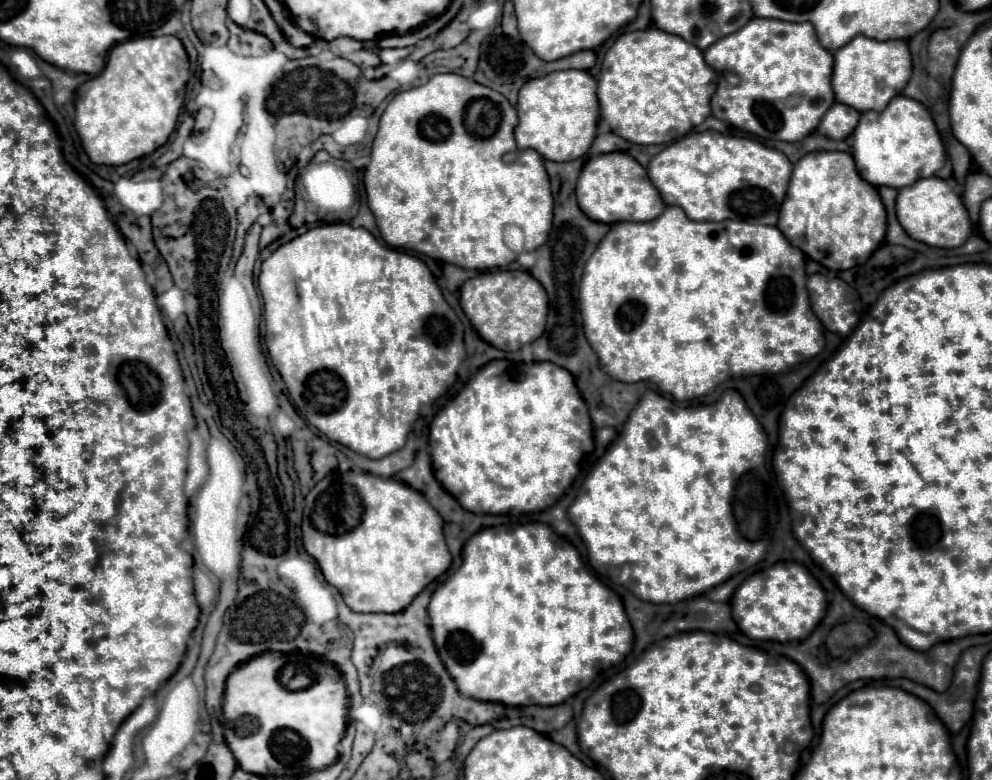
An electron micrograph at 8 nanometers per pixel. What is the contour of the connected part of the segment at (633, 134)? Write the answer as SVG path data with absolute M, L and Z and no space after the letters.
M649 27L641 31L621 33L615 39L601 63L597 97L601 105L601 117L609 123L615 135L637 145L663 145L685 137L711 115L709 101L715 87L717 73L705 63L703 53L695 45L657 27Z

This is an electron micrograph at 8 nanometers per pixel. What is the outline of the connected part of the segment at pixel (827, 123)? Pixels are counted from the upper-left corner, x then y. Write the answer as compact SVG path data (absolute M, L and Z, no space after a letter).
M835 103L825 113L825 117L821 119L821 123L817 127L817 133L821 133L823 137L839 141L839 139L845 139L845 137L851 135L857 121L859 121L859 111L855 111L849 105Z

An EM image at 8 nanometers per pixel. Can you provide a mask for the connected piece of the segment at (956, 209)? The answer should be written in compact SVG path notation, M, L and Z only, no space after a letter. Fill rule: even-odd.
M927 177L917 181L911 187L899 189L897 195L897 221L905 229L905 233L931 247L943 247L943 249L955 249L965 243L965 239L971 233L971 221L967 217L967 209L961 201L961 197L949 187L947 181L939 177Z

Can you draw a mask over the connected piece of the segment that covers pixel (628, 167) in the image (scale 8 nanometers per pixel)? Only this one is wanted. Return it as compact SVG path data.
M605 153L591 157L577 179L577 203L587 217L601 223L651 221L665 209L665 203L651 185L647 171L627 153Z

